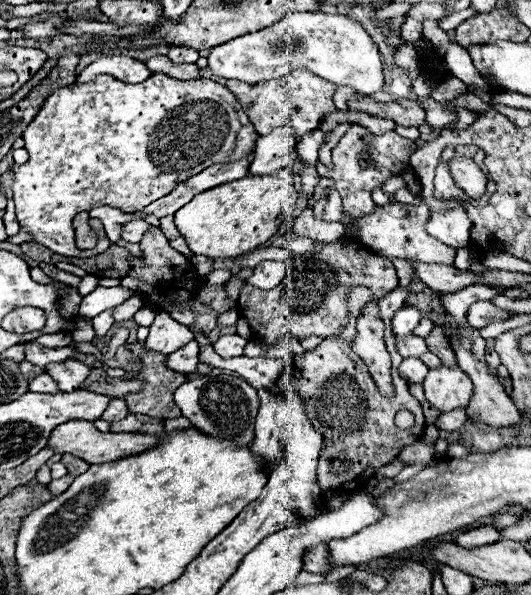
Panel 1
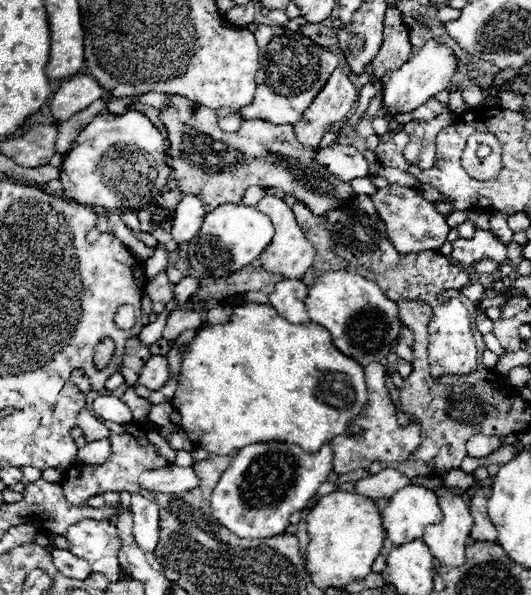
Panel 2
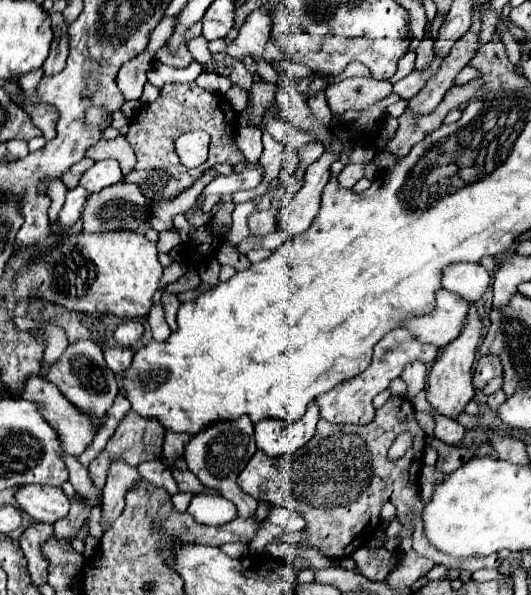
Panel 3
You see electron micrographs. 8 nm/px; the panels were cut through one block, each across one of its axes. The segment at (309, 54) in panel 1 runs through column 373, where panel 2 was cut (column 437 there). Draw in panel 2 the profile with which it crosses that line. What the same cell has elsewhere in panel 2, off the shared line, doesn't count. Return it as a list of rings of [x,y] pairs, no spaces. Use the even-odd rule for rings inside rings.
[[[434,38],[428,40],[416,54],[410,56],[408,62],[404,62],[398,70],[394,70],[384,86],[384,108],[390,110],[402,110],[402,112],[412,112],[438,92],[446,90],[450,86],[450,80],[458,68],[458,58],[456,54],[446,46],[436,42]]]

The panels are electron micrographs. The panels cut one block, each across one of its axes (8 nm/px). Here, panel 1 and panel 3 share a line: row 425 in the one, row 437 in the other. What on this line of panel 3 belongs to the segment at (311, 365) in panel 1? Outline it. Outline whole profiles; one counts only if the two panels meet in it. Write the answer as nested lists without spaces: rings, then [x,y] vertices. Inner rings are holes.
[[[390,396],[388,402],[380,410],[376,410],[376,418],[370,424],[354,426],[320,420],[312,440],[294,454],[274,458],[258,450],[238,476],[238,484],[244,492],[260,502],[286,506],[298,512],[306,520],[304,538],[298,544],[316,548],[322,556],[332,560],[346,558],[356,548],[364,546],[380,526],[380,510],[384,502],[392,502],[396,506],[398,520],[404,526],[412,526],[412,548],[420,556],[430,558],[434,564],[446,564],[448,568],[460,568],[470,572],[490,568],[490,560],[492,566],[500,568],[502,560],[498,558],[498,554],[454,558],[434,548],[424,536],[424,522],[420,516],[424,504],[418,494],[418,474],[422,468],[420,460],[424,456],[424,448],[426,434],[414,418],[414,406],[402,396]],[[400,432],[412,432],[414,446],[404,458],[390,462],[386,458],[386,452]],[[366,456],[370,458],[368,476]]]

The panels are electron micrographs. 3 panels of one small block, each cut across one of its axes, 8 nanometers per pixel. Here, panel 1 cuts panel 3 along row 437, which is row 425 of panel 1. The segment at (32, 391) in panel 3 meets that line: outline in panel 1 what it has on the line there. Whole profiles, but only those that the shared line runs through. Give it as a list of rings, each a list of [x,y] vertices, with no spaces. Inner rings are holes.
[[[68,420],[64,424],[60,424],[58,428],[52,430],[50,438],[48,438],[48,446],[56,452],[56,454],[72,454],[78,456],[82,460],[86,460],[88,464],[102,464],[102,462],[110,462],[110,460],[118,460],[142,450],[148,450],[150,446],[154,446],[154,442],[158,440],[158,436],[152,434],[128,434],[128,432],[100,432],[96,430],[96,426],[88,420]]]

